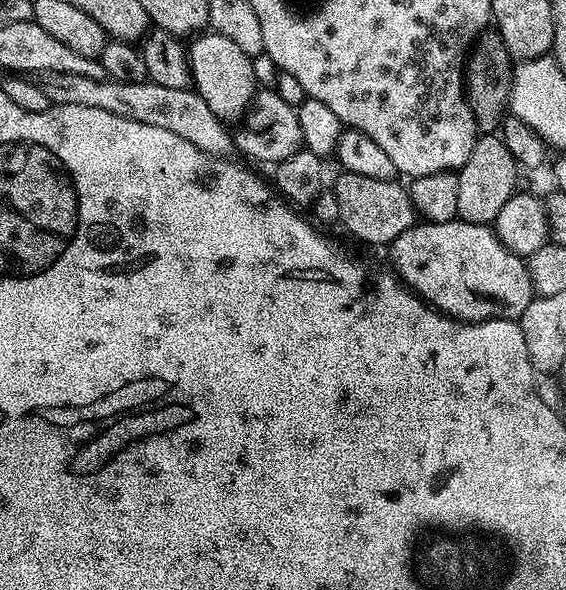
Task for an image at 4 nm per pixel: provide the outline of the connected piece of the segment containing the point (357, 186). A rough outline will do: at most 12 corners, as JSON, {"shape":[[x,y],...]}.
{"shape":[[340,173],[338,221],[371,246],[416,225],[399,180]]}

